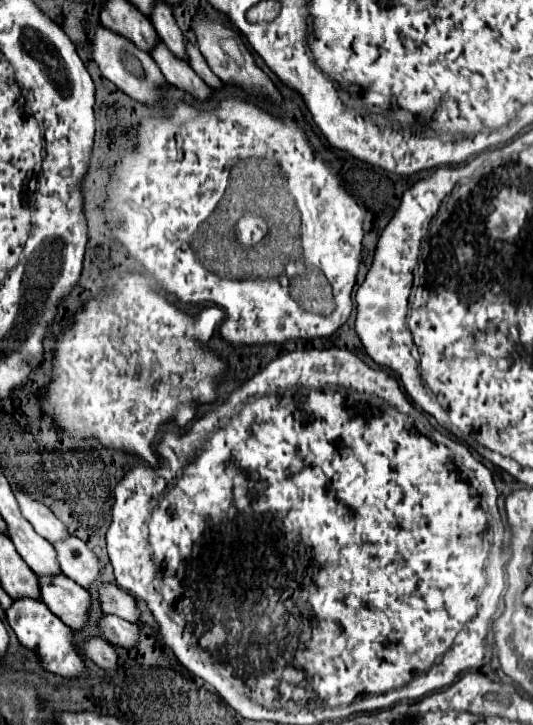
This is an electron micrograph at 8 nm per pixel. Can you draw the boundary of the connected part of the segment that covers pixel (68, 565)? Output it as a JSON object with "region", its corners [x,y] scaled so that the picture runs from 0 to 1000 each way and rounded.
{"region":[[[128,741],[120,749],[105,749],[101,754],[124,796],[158,812],[169,812],[176,804],[184,804],[184,796],[191,790],[188,771],[161,754],[158,746],[146,741]]]}

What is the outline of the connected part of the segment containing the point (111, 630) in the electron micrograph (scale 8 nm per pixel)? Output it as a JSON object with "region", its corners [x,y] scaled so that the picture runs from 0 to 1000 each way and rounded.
{"region":[[[195,848],[188,857],[188,865],[191,865],[195,881],[218,892],[248,895],[259,890],[263,865],[251,859],[240,859],[218,848]]]}

